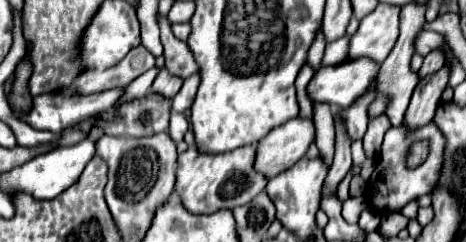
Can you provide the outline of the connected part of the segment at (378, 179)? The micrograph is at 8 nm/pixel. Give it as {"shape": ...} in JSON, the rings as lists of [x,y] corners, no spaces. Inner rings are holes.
{"shape":[[[433,121],[428,122],[422,128],[418,128],[418,130],[408,130],[406,126],[392,126],[384,134],[384,142],[382,142],[382,148],[378,152],[374,172],[368,180],[366,198],[368,198],[370,208],[374,208],[380,214],[392,214],[392,212],[400,212],[408,202],[416,200],[418,196],[430,194],[434,190],[438,178],[440,178],[440,166],[444,162],[444,146],[446,146],[444,136],[440,134],[440,130],[436,130],[436,124]],[[418,138],[428,138],[430,140],[430,154],[428,154],[426,162],[422,164],[422,170],[406,170],[406,166],[404,166],[406,148]]]}

